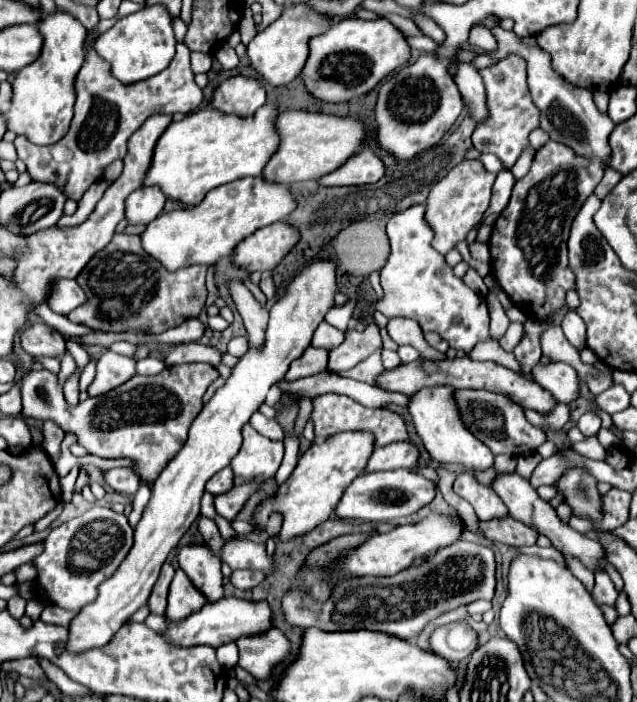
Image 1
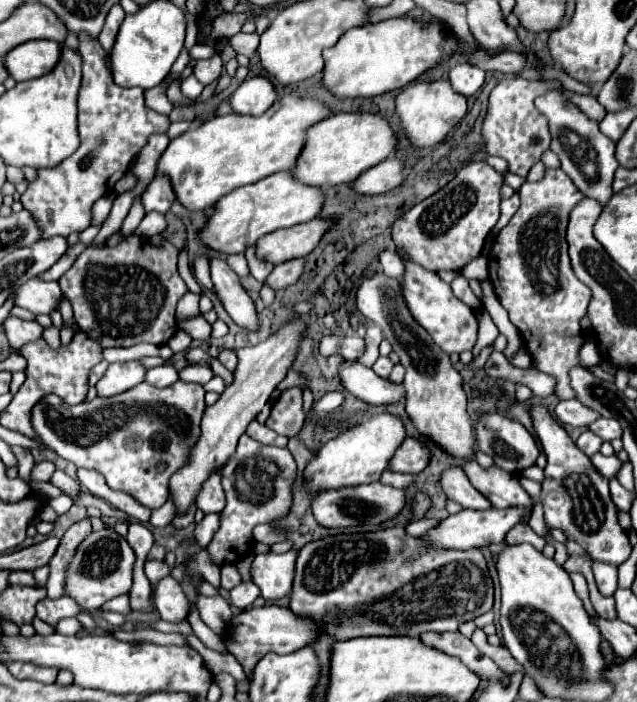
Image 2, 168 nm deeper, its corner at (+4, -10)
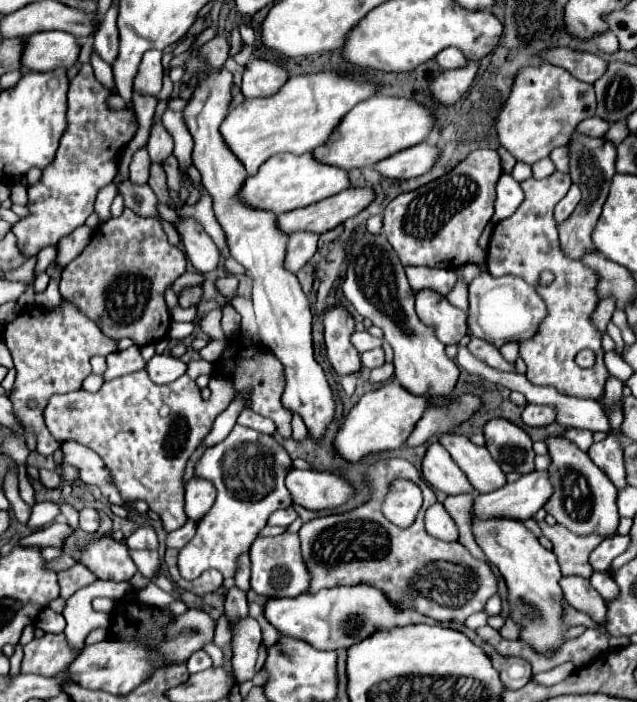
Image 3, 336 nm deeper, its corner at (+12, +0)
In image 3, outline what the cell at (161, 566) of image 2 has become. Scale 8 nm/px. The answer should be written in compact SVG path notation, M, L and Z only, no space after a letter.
M140 527L126 539L126 545L130 549L158 549L158 539L152 527Z

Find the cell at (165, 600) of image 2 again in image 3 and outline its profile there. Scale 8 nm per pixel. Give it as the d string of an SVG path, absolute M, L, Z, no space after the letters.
M130 551L138 571L148 579L152 581L156 577L156 571L160 569L160 557L156 551Z

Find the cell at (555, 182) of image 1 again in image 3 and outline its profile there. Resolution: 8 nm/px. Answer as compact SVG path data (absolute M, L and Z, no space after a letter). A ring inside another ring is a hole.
M556 171L546 179L526 179L520 183L524 189L524 201L520 209L494 227L488 245L488 259L486 269L492 277L502 275L516 275L536 287L544 303L548 305L548 317L544 317L544 325L540 325L536 337L524 341L520 345L520 357L526 361L528 371L526 377L534 385L552 385L560 389L560 393L568 393L568 397L588 397L596 399L604 393L604 383L608 379L608 371L604 367L604 351L600 347L602 333L590 321L592 311L598 305L596 283L598 275L584 267L580 261L572 261L560 253L560 241L556 233L554 221L554 205L568 193L572 181L568 173ZM552 271L554 281L550 285L540 285L540 273ZM590 349L596 353L596 363L590 369L582 369L574 363L578 351Z

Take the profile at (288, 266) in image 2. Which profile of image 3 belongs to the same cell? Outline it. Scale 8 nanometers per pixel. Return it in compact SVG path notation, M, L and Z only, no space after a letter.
M306 231L292 233L290 241L288 241L288 249L286 249L284 267L288 271L296 273L316 253L316 243L318 243L318 235L314 235L314 233L306 233Z

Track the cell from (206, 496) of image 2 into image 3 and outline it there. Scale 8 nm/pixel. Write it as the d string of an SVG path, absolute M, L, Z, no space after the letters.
M192 477L186 483L186 515L188 519L200 521L216 501L216 489L212 481L202 477Z

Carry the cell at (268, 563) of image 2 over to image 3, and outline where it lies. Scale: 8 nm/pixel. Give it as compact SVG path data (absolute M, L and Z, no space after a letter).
M282 533L278 537L258 537L250 547L252 577L250 587L264 597L296 597L308 589L308 569L300 555L300 539L294 533Z

